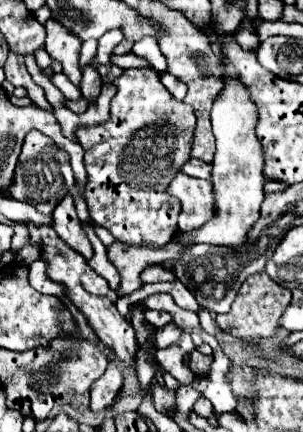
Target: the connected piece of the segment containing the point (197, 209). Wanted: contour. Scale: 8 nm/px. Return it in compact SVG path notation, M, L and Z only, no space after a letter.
M178 173L170 183L168 191L182 203L182 217L178 227L180 231L200 229L210 217L214 217L214 187L212 181L194 179L184 173Z

